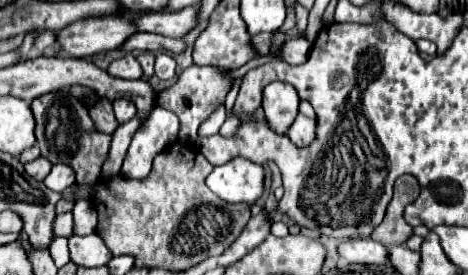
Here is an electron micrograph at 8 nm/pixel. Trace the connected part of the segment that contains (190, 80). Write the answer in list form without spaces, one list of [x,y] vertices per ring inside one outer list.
[[[189,66],[183,76],[167,90],[163,90],[157,98],[157,106],[177,112],[180,120],[178,140],[183,144],[195,144],[199,126],[225,102],[227,92],[233,86],[233,78],[229,78],[229,70],[217,66]]]

